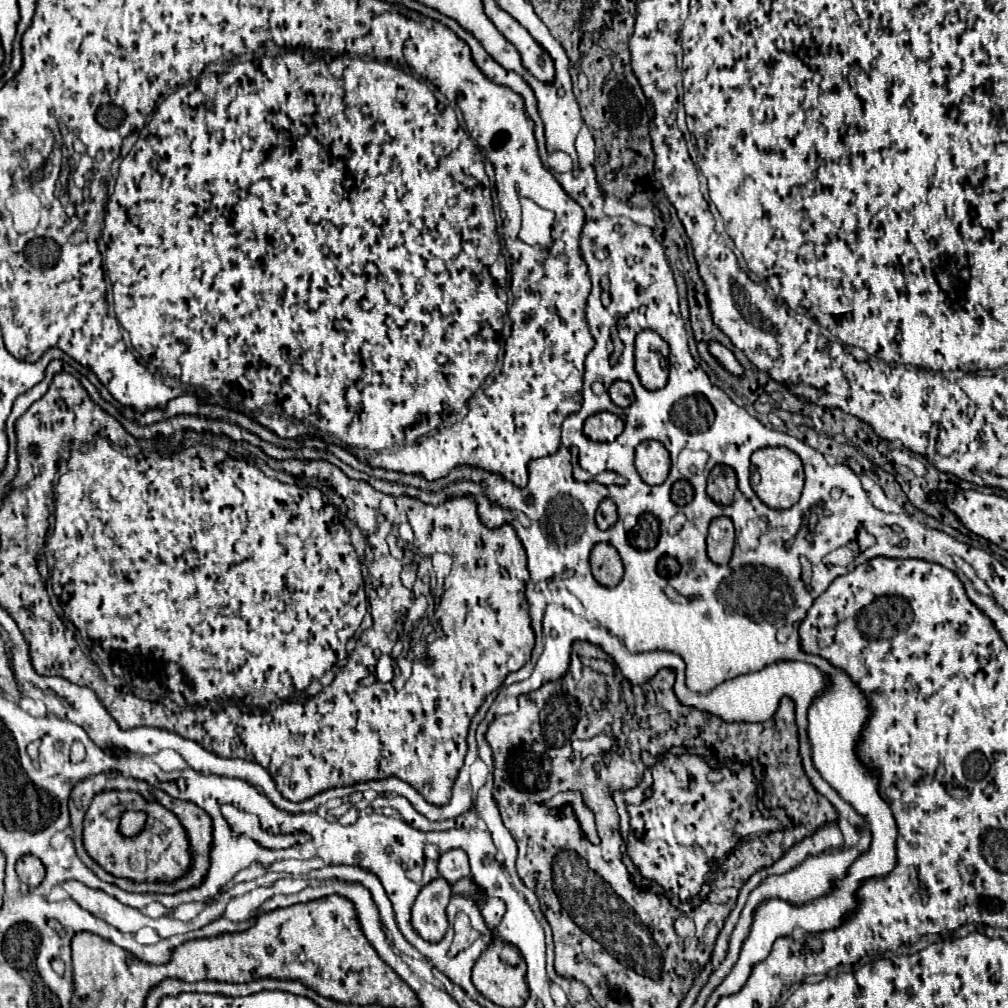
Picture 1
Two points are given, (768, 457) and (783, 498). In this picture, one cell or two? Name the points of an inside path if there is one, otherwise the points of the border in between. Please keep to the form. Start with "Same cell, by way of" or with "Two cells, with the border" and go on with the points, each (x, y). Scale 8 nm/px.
Same cell, by way of (778, 477), (783, 496)

